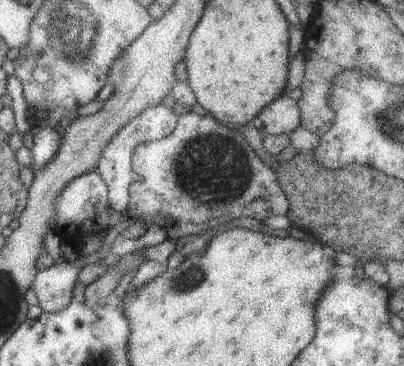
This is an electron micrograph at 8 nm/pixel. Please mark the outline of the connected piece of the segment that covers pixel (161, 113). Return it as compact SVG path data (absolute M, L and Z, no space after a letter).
M162 104L146 107L140 115L136 115L134 119L130 119L122 129L118 129L118 133L108 141L108 145L104 147L104 151L100 154L100 159L95 167L95 172L102 178L108 189L107 199L111 211L123 214L126 212L128 205L128 189L130 182L133 181L135 174L131 171L131 155L132 149L136 145L152 140L159 140L172 133L176 127L177 115L168 107Z

